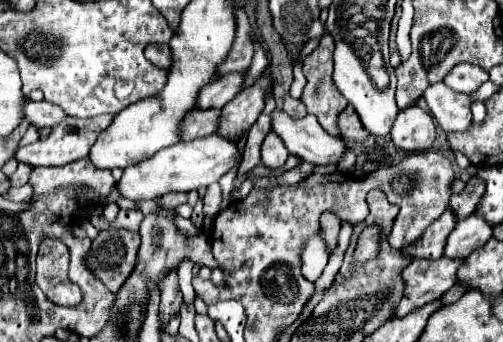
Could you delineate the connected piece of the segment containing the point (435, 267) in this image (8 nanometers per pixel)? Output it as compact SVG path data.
M441 257L437 261L429 259L413 259L409 267L405 267L405 293L403 299L393 313L393 317L405 317L413 309L441 297L445 291L453 287L457 281L457 269L463 259L447 259Z

